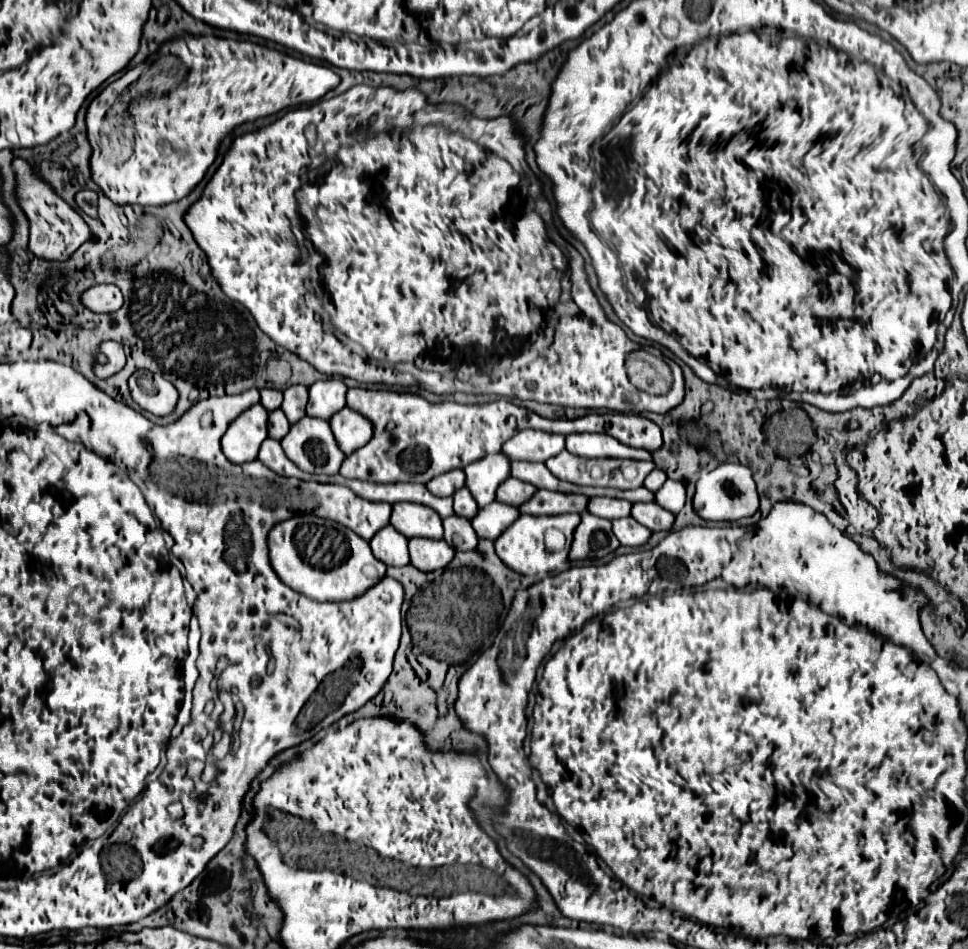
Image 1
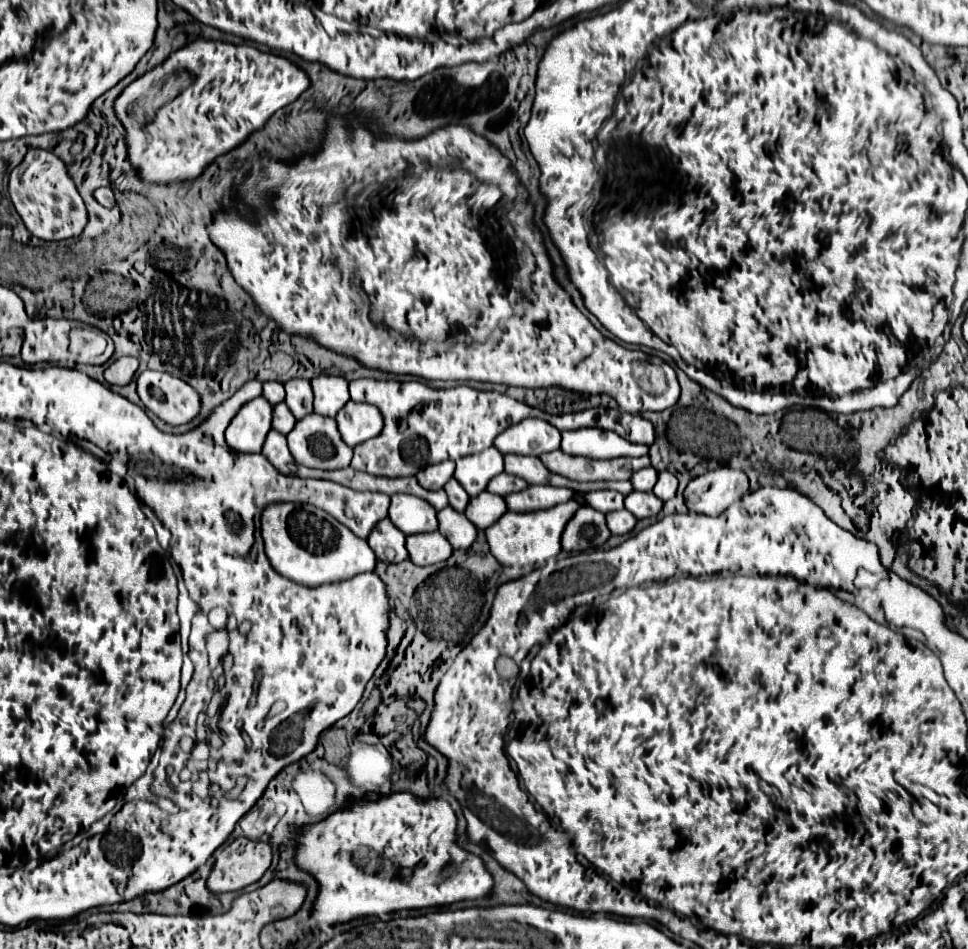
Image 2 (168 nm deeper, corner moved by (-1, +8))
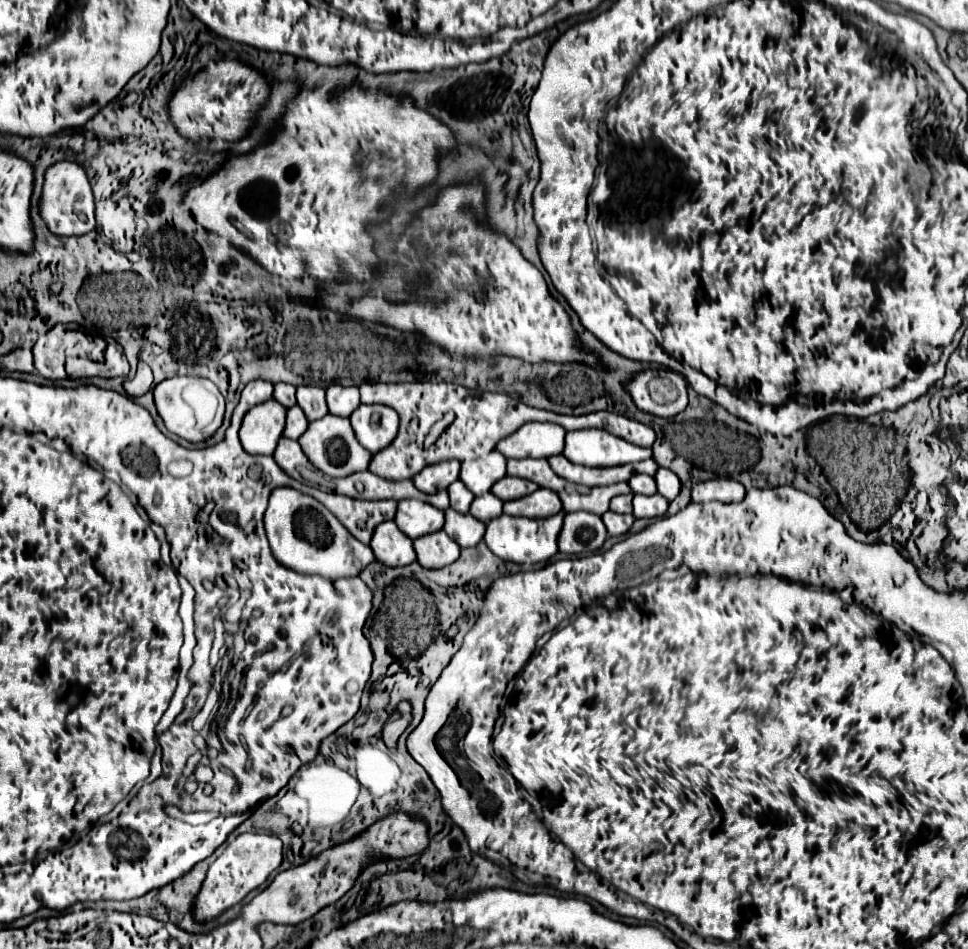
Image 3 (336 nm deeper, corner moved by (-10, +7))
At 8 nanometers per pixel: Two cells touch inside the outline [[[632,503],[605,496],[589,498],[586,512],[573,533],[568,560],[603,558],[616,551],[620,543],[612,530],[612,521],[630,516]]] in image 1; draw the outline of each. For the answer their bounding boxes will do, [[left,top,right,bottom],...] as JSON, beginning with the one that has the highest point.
[[586,496,632,521],[568,513,620,560]]

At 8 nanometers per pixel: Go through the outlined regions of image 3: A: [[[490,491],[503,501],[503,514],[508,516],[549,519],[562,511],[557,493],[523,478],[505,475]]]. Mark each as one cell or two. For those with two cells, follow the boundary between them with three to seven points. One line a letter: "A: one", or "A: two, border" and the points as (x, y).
A: two, border (540, 487), (517, 499), (503, 502)

